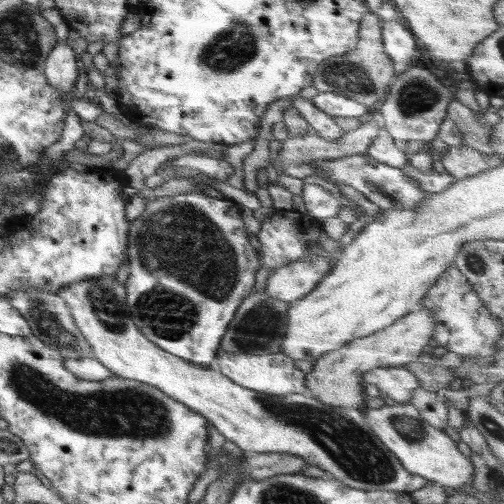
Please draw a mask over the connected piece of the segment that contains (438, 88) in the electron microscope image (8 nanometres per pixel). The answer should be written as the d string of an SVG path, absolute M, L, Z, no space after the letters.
M416 62L395 74L390 85L387 100L376 108L383 115L384 127L390 136L405 143L409 140L430 142L437 138L440 124L447 117L448 104L454 99L450 88L445 87L434 73L426 67L418 66Z

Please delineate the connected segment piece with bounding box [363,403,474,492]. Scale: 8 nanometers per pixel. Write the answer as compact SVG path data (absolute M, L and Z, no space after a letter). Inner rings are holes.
M412 403L384 405L376 409L365 409L363 413L375 436L411 474L444 485L450 492L460 489L462 485L471 484L474 473L471 460L460 453L457 444L444 431L425 422Z

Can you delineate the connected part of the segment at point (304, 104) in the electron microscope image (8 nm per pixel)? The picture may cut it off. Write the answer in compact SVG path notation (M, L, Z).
M294 95L292 106L302 114L302 118L308 122L311 131L320 135L324 139L336 141L342 137L342 127L334 123L332 117L320 110L311 100L307 100L300 95Z

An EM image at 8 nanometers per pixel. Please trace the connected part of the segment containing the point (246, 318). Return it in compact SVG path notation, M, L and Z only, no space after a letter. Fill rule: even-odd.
M264 290L252 292L250 296L242 300L242 304L238 306L234 318L231 320L220 341L219 350L230 352L230 354L256 355L281 351L280 343L282 343L282 339L284 339L284 335L286 335L288 307L290 307L289 303L271 298Z

